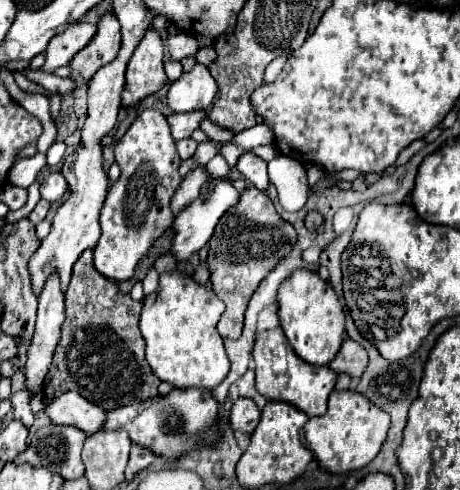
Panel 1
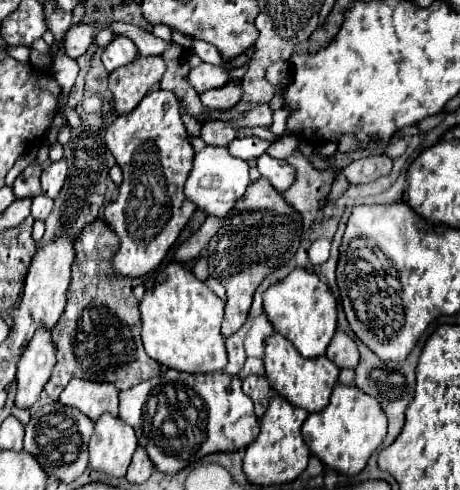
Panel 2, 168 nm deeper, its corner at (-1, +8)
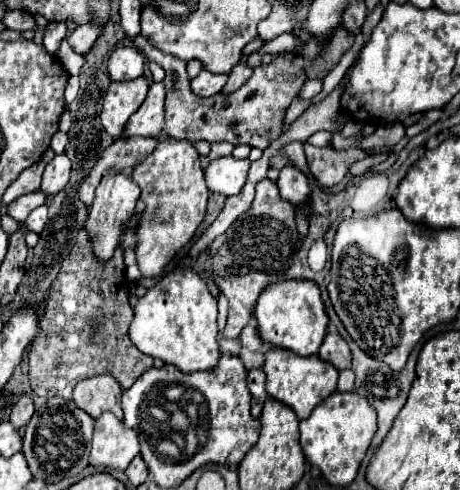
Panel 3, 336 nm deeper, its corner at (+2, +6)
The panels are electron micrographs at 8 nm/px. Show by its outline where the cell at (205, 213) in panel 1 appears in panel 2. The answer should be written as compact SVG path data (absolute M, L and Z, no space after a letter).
M205 146L201 152L195 154L185 192L189 200L195 200L195 204L199 204L199 208L207 212L207 216L225 216L245 194L249 182L249 164L245 160L231 156L227 148Z

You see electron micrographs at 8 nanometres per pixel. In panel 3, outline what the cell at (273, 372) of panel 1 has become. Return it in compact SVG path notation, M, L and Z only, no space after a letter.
M272 346L266 352L264 374L266 374L266 392L272 398L280 400L282 404L290 406L300 420L308 418L312 410L336 390L336 380L338 380L338 370L330 362L324 362L318 356L304 358L278 346Z

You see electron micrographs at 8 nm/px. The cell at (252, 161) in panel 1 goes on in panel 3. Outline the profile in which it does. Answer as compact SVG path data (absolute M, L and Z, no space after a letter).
M284 166L280 170L280 176L276 180L280 196L288 202L292 202L294 206L306 202L312 194L310 186L308 186L308 178L294 166Z

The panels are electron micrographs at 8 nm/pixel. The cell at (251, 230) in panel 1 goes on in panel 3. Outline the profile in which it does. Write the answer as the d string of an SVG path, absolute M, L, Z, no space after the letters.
M264 178L256 184L256 198L248 210L248 216L240 216L222 236L218 236L206 258L206 276L216 282L220 292L230 302L228 322L222 332L224 338L238 338L242 328L248 324L258 294L274 284L284 280L286 270L292 266L292 258L298 250L298 230L294 220L294 206L288 200L282 200L278 188L272 180Z

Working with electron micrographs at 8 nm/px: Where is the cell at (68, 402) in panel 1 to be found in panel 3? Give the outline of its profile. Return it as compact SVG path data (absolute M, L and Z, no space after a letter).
M104 374L80 380L72 392L72 400L92 418L98 418L106 410L116 414L116 418L122 418L120 394L122 388L118 382L110 374Z

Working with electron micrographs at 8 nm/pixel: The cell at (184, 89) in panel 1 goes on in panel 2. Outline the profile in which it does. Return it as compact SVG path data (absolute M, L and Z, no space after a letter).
M199 64L197 68L191 70L189 76L193 88L197 88L199 94L211 88L221 88L229 82L229 72L223 66L213 66L213 64Z

